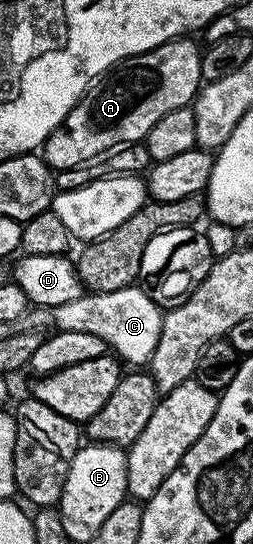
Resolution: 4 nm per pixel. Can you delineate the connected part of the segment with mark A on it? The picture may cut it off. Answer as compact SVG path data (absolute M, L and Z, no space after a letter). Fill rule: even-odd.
M190 36L176 37L174 41L166 41L136 57L129 57L119 62L102 79L96 80L91 88L84 93L83 98L65 115L65 119L41 146L41 156L52 170L75 169L86 161L102 158L119 145L139 143L146 138L149 127L161 119L161 115L169 115L169 111L190 106L196 93L201 88L201 49L191 42Z

